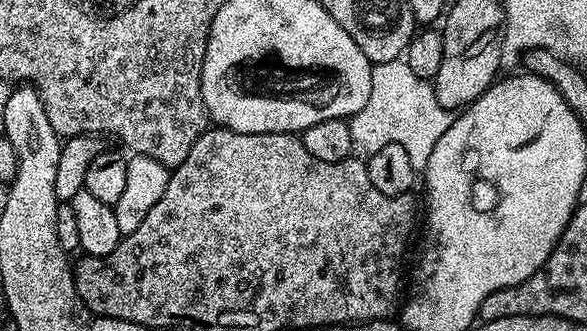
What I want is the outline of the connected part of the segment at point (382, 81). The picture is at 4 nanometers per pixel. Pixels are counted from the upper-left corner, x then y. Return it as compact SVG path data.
M405 61L378 62L371 72L371 96L359 112L348 119L353 145L366 155L379 152L386 144L403 144L407 156L411 156L414 168L424 171L431 156L431 148L447 132L451 121L450 111L437 103L433 82L428 78L415 76Z

